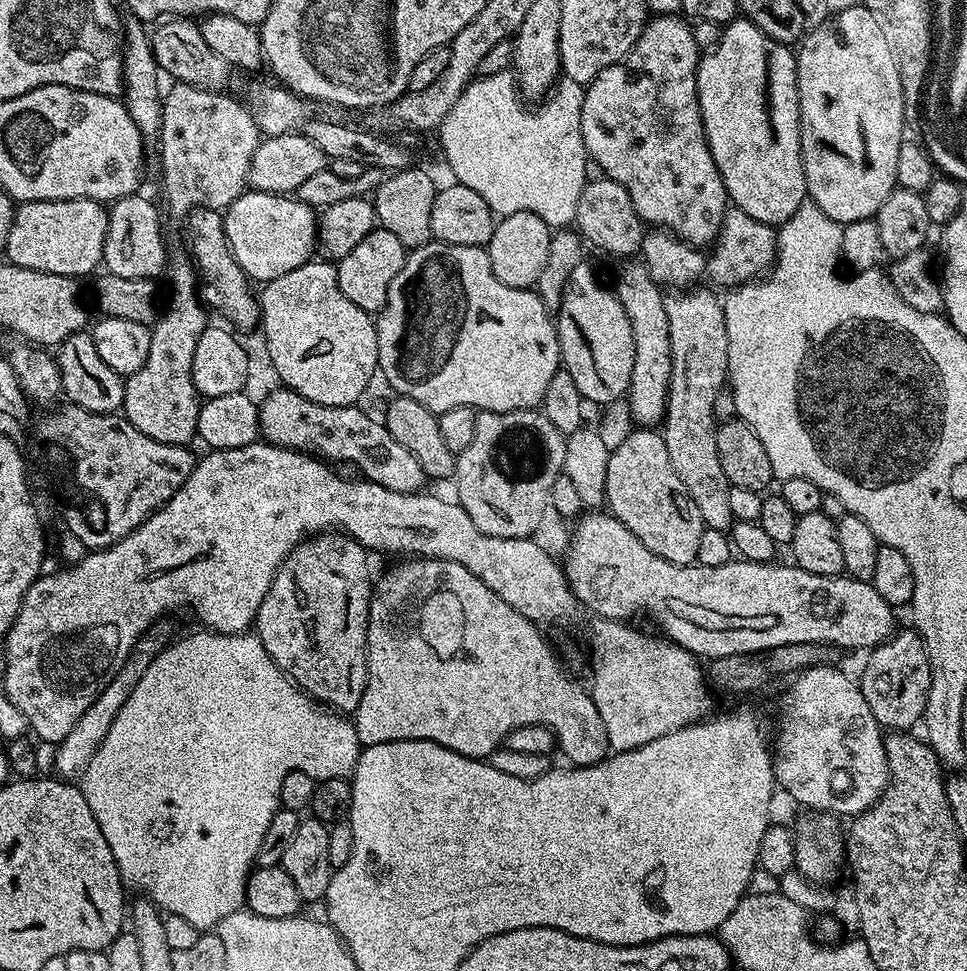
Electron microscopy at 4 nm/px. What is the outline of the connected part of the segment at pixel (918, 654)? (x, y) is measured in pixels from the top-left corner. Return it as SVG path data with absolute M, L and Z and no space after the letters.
M899 632L867 653L868 661L858 675L858 683L881 729L908 732L924 719L926 698L930 694L930 658L919 632Z

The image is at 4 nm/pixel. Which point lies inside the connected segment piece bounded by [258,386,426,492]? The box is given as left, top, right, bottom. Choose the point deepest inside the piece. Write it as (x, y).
(344, 433)

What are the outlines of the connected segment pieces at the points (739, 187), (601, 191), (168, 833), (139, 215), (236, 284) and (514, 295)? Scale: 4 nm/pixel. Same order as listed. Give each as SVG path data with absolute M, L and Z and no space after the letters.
M737 18L723 25L716 48L703 53L696 68L698 106L710 154L735 207L746 210L758 222L779 226L786 223L806 202L808 187L800 153L800 99L796 77L796 52L789 45L762 34L758 26Z
M607 178L589 179L582 190L582 198L578 198L578 210L574 227L589 245L592 244L600 252L608 256L632 258L639 253L646 225L634 210L634 202L630 202L630 194L618 182Z
M211 630L199 631L193 636L184 636L173 644L169 643L153 658L150 666L146 666L142 678L138 678L138 686L134 686L130 698L126 698L126 706L118 710L114 726L110 726L106 738L102 738L102 746L98 746L83 776L79 777L78 787L86 798L86 803L90 805L90 810L94 810L98 826L102 826L106 846L110 846L110 854L114 854L114 862L125 885L132 887L133 884L134 887L141 888L144 891L141 893L167 915L186 918L186 922L190 922L190 926L195 928L212 930L227 916L245 907L248 876L254 871L258 846L262 846L262 838L266 834L266 826L270 826L270 818L274 818L281 807L282 778L286 778L286 774L291 772L310 774L310 778L317 782L351 777L356 770L362 745L355 723L347 715L302 694L288 679L287 674L276 665L274 658L266 654L266 646L262 646L259 636L248 632L222 634Z
M144 194L123 196L108 208L108 229L104 243L103 267L118 278L151 280L165 271L164 232L160 229L160 212Z
M198 206L188 212L186 223L188 223L188 236L192 239L190 256L194 261L199 283L202 285L203 299L209 305L212 303L229 320L227 323L233 329L257 327L260 324L260 302L254 291L253 281L248 279L242 266L238 266L238 258L234 258L230 250L221 209Z
M429 242L421 248L411 249L404 257L402 270L398 270L398 278L390 282L388 300L379 312L375 313L376 333L378 334L378 372L388 379L391 390L397 396L414 398L414 402L422 402L434 413L445 412L454 406L466 406L482 412L513 412L514 410L532 410L543 401L546 386L550 386L550 378L561 371L560 343L556 337L554 318L549 313L539 296L530 288L506 286L506 282L498 282L494 278L494 270L490 266L490 258L484 248L478 246L454 246Z

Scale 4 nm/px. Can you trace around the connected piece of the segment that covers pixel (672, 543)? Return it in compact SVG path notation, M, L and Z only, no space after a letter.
M648 426L637 427L635 430L629 432L627 438L625 438L618 447L608 453L604 495L606 497L607 511L611 513L611 515L616 516L622 522L622 526L626 526L626 530L630 530L634 534L634 538L638 538L638 542L642 542L642 546L646 546L650 550L654 550L654 554L658 554L662 558L666 558L675 564L696 563L698 542L702 539L702 534L705 530L704 519L702 518L702 514L698 514L698 506L694 506L694 498L690 498L690 494L686 490L686 486L682 486L682 478L678 478L678 474L674 470L674 466L670 466L670 454L666 454L666 442L659 431L653 430Z

